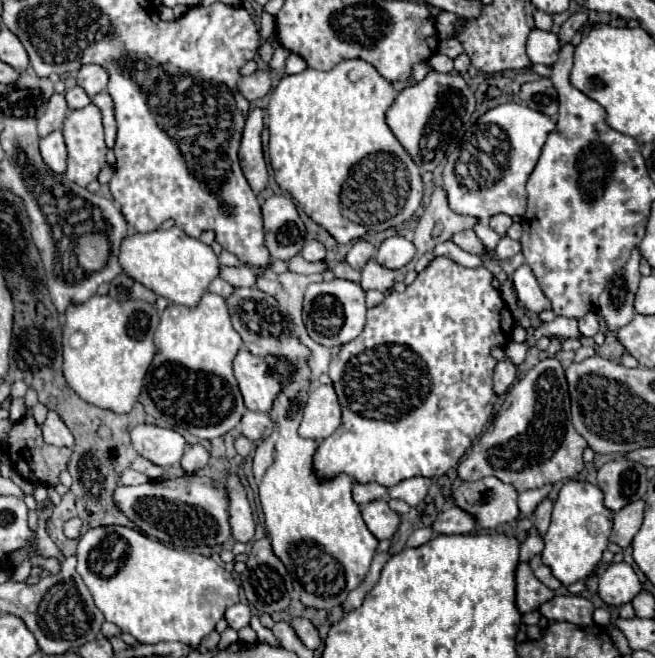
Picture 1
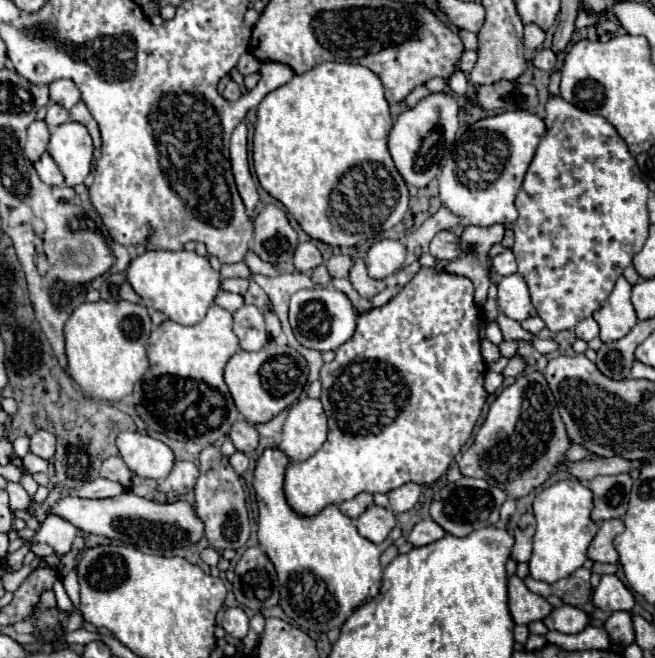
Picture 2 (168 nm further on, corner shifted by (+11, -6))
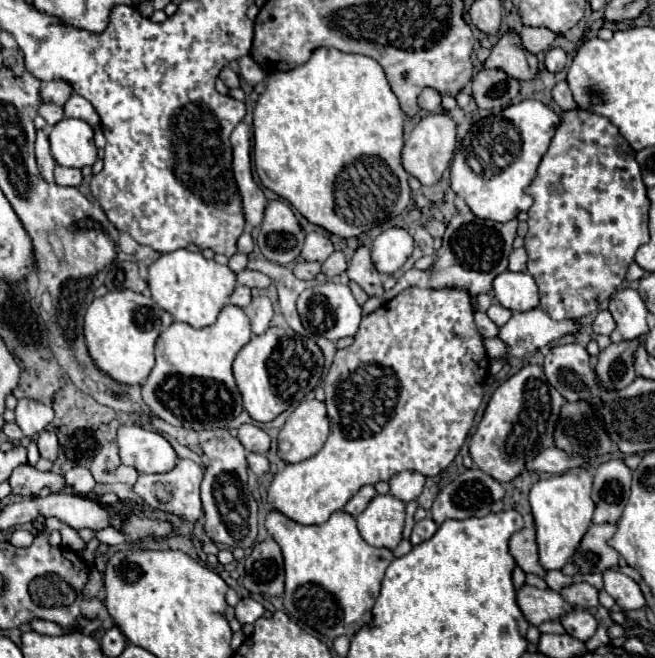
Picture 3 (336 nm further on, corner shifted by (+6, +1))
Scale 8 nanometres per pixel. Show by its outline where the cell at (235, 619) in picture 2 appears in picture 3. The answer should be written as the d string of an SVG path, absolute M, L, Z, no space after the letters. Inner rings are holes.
M241 599L237 605L235 605L235 617L241 625L247 625L247 623L255 623L261 615L263 615L263 605L257 603L255 599Z

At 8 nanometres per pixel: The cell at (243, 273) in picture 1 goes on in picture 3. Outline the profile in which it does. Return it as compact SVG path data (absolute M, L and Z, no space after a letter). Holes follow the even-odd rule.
M243 269L243 271L239 271L237 273L237 283L239 285L245 285L245 287L259 287L259 289L263 289L263 287L269 287L271 285L271 281L269 281L269 277L265 277L263 273L259 273L259 271L253 271L253 269Z

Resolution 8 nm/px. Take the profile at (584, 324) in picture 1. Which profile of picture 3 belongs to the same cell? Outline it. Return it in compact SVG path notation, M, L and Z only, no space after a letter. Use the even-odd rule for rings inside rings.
M599 311L593 321L593 333L597 335L609 335L615 329L615 321L609 311Z

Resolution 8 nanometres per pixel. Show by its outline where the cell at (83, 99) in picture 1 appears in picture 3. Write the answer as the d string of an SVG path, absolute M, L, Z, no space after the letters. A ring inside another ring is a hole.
M43 103L41 107L39 107L39 115L41 117L45 117L45 121L49 123L49 125L55 125L55 123L59 123L65 115L63 115L63 107L61 105L53 105L53 103Z

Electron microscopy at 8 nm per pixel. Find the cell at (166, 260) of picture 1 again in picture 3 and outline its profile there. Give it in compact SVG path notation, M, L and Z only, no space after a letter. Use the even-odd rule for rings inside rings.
M177 249L163 253L157 261L149 265L147 285L151 289L153 301L169 311L175 321L189 323L193 327L207 327L217 319L217 313L227 303L225 299L235 289L235 273L227 265L219 265L213 259L205 259L201 251Z

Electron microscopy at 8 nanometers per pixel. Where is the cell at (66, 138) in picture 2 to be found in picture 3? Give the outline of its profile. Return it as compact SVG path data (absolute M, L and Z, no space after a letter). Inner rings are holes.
M61 119L49 133L51 153L63 167L91 167L97 161L93 129L81 119Z

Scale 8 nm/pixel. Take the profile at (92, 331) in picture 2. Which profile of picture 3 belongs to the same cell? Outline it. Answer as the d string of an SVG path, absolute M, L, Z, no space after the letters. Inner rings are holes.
M131 289L111 291L95 299L85 313L83 335L87 351L95 361L97 369L117 383L141 385L155 365L153 345L163 327L159 315L161 309L151 297L145 297Z

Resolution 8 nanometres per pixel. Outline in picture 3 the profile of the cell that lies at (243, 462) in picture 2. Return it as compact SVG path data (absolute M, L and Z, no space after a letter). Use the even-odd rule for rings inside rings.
M249 453L247 455L247 465L255 475L263 475L269 469L269 461L261 453Z

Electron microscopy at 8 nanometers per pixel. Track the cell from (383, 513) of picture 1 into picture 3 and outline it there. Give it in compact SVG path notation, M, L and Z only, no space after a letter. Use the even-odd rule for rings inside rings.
M375 495L357 517L361 537L373 547L395 549L405 525L405 503L393 495Z

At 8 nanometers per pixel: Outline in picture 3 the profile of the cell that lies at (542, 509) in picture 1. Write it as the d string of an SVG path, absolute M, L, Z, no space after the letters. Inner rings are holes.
M529 523L521 531L517 531L509 539L509 553L515 559L515 563L525 571L525 573L535 573L539 577L545 575L545 571L539 565L537 559L537 541L535 541L535 523Z

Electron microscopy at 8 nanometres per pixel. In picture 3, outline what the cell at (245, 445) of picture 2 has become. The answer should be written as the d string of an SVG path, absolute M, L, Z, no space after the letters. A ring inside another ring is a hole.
M249 423L241 425L237 437L247 451L267 453L267 449L269 449L269 435L263 429L259 429L257 425L249 425Z

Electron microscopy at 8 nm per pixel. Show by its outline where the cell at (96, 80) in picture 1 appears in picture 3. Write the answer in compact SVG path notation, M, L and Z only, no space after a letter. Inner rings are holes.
M63 79L49 81L41 89L41 99L49 101L49 103L57 103L57 105L65 105L71 95L73 95L73 87Z

